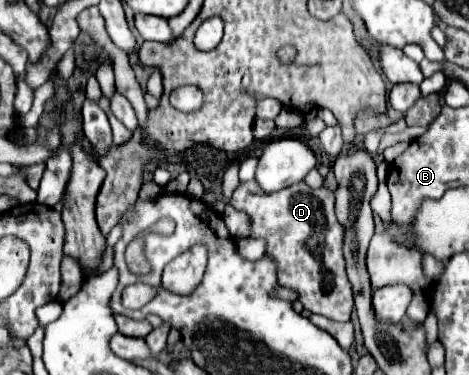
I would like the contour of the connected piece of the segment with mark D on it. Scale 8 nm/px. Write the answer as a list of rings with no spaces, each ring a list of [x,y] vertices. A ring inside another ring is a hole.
[[[256,180],[240,184],[234,194],[230,204],[236,210],[244,210],[252,218],[252,238],[264,238],[268,242],[266,254],[270,254],[278,262],[278,282],[286,288],[292,288],[298,292],[298,300],[304,304],[306,310],[312,314],[322,314],[330,320],[338,322],[348,322],[354,306],[352,298],[352,286],[348,284],[348,276],[344,270],[344,258],[342,258],[342,232],[340,232],[340,222],[336,220],[334,214],[334,192],[328,188],[318,188],[312,190],[304,182],[292,184],[280,192],[260,192]]]

